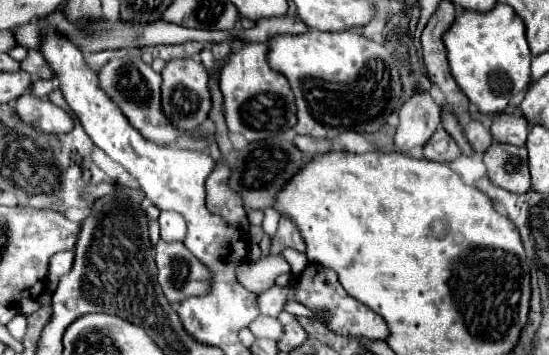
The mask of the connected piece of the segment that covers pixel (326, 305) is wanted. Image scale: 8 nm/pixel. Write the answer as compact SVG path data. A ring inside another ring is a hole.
M316 263L306 265L306 269L294 279L292 285L274 285L268 291L260 293L258 301L260 301L260 313L262 315L277 317L284 310L286 301L300 301L300 303L304 303L306 307L310 307L314 311L328 309L330 311L328 329L332 329L332 331L336 331L340 335L348 335L348 337L362 335L362 337L368 337L368 339L386 339L388 337L386 321L378 313L374 313L370 307L366 307L364 303L350 297L344 291L344 287L340 285L338 275L332 269L316 265Z

